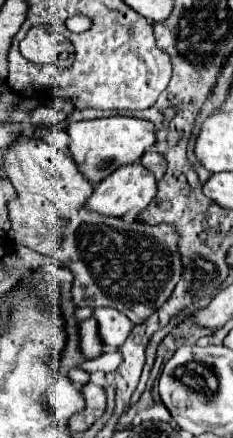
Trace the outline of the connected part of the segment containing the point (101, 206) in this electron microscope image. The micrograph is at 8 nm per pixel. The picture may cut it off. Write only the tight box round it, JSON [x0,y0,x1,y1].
[86,163,156,217]

